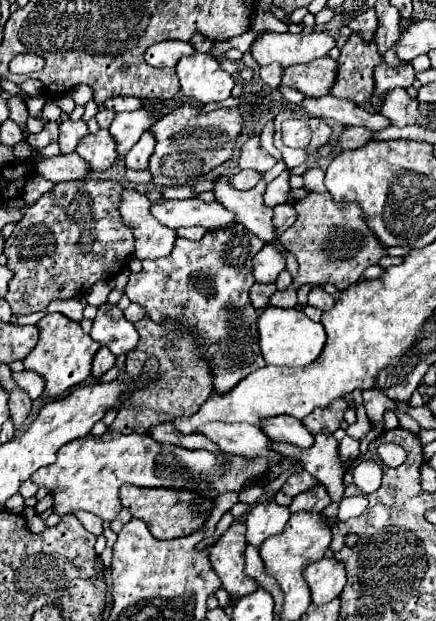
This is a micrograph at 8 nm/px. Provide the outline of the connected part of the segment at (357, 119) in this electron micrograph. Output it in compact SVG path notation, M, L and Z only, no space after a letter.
M331 94L321 98L303 98L301 108L315 118L331 118L343 126L363 126L367 130L383 130L389 126L389 120L381 114L371 114L351 100L341 100Z

